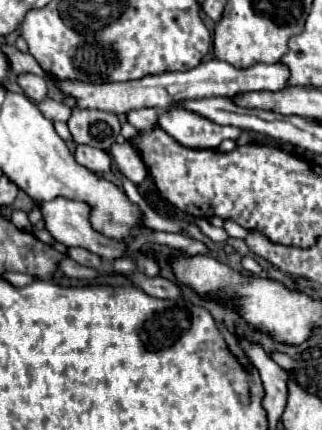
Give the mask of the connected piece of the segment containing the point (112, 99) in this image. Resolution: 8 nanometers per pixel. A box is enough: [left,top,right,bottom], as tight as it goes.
[56,60,290,114]

